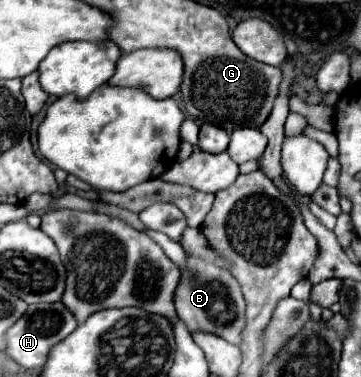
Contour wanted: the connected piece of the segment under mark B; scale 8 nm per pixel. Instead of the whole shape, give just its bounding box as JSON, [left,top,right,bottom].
[177,258,245,344]

